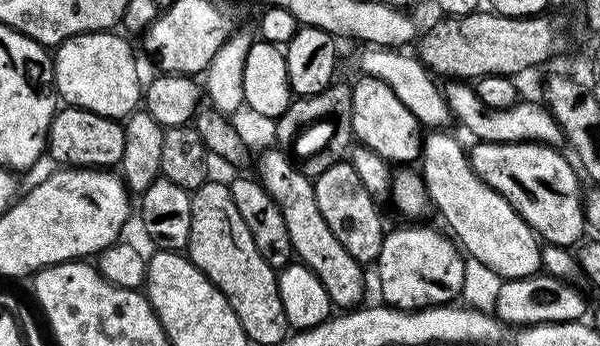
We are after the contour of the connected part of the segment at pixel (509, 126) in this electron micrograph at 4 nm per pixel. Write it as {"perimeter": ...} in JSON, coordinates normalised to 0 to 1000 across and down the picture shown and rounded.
{"perimeter":[[[748,231],[738,249],[738,269],[753,338],[775,376],[790,387],[795,410],[903,410],[908,422],[923,419],[925,355],[918,321],[908,315],[900,292],[865,289],[852,312],[818,312],[798,289],[793,257],[775,231]]]}

